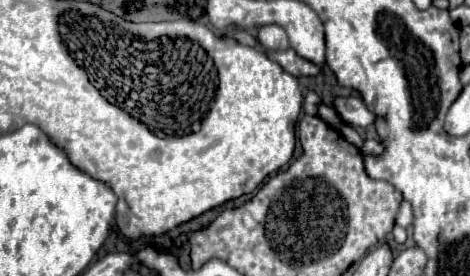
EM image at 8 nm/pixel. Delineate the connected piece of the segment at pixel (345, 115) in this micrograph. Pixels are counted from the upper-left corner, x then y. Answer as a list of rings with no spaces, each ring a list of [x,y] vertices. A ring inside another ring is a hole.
[[[340,97],[334,101],[334,109],[344,123],[354,127],[368,127],[376,121],[376,115],[364,105],[360,97]]]

